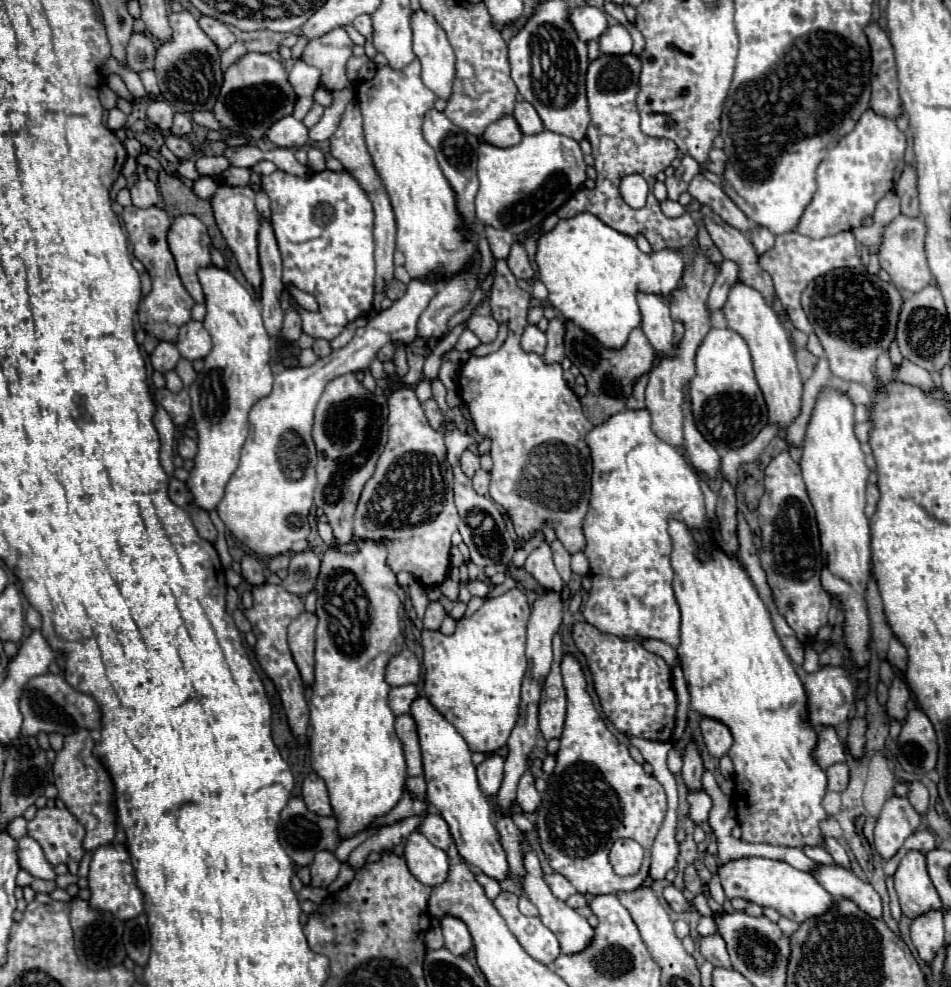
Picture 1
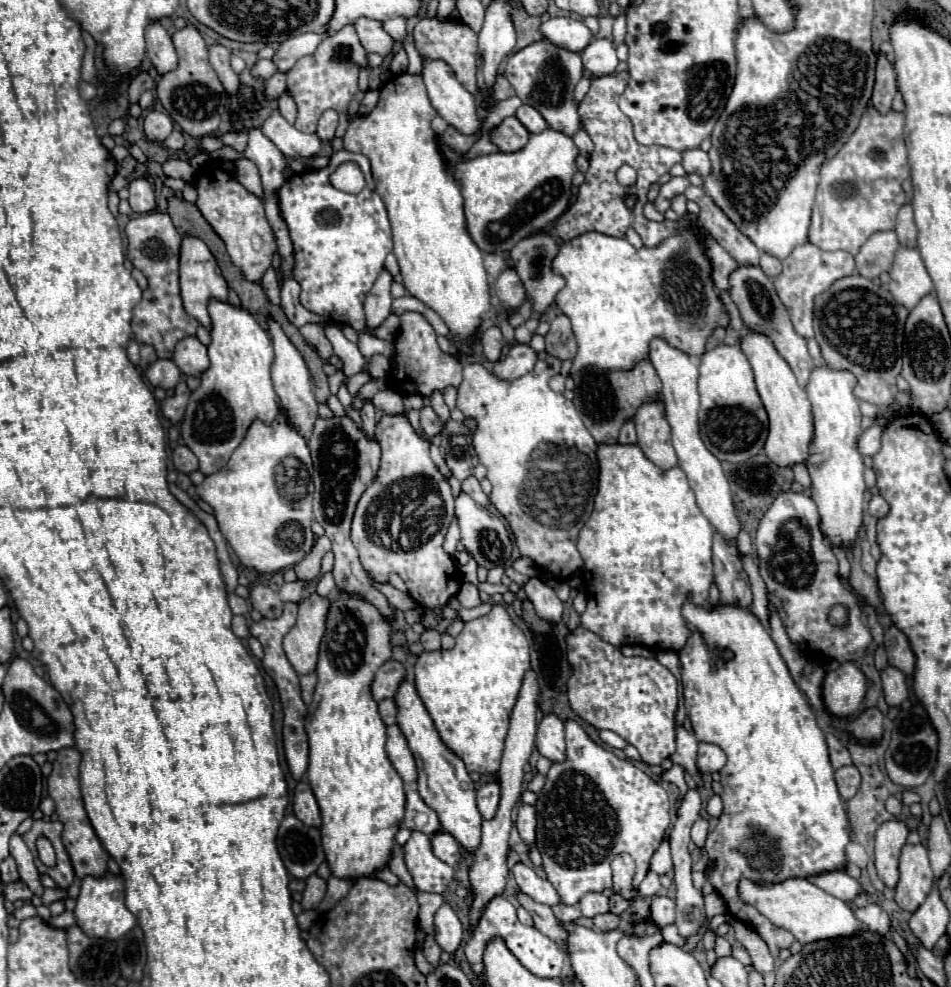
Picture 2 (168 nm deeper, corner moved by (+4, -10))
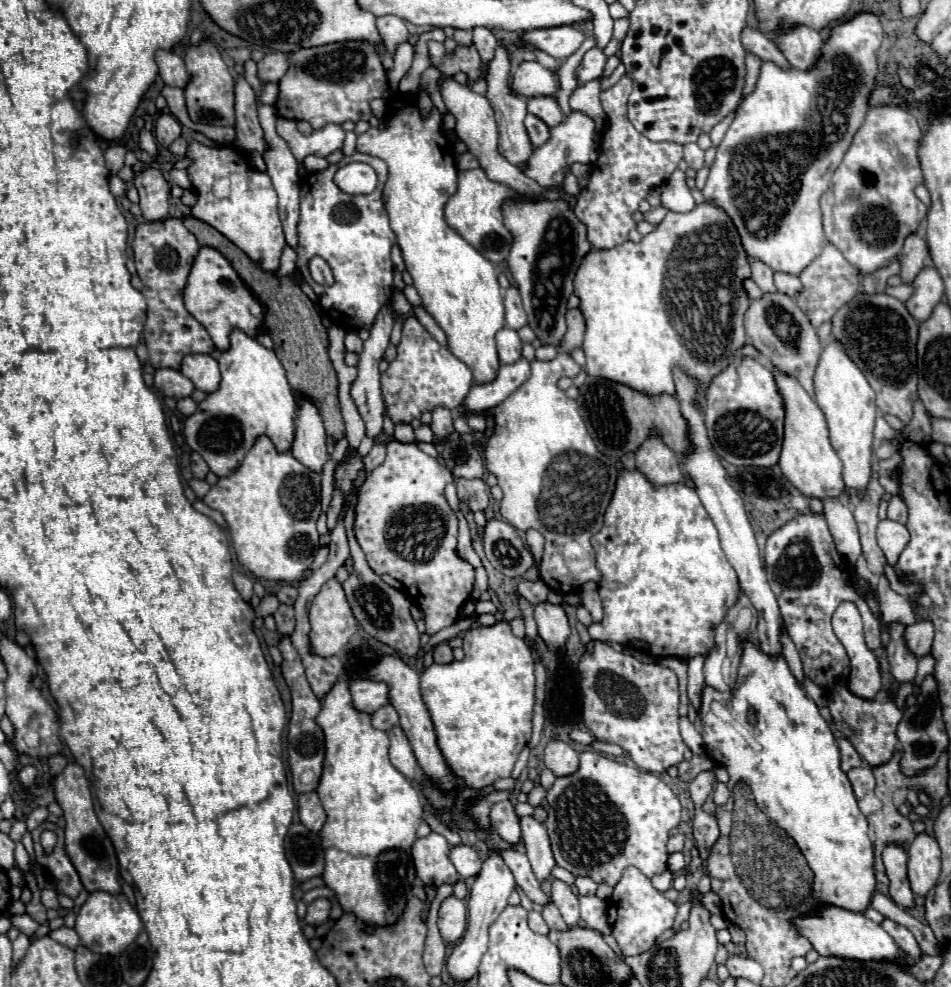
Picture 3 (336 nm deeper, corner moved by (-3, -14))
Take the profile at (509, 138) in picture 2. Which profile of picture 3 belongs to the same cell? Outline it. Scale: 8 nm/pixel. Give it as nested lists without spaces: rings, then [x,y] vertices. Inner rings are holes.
[[[528,113],[524,123],[526,123],[528,135],[532,139],[532,145],[534,147],[542,147],[548,141],[548,137],[550,137],[550,127],[542,119],[536,119],[536,115],[532,115],[532,113]]]

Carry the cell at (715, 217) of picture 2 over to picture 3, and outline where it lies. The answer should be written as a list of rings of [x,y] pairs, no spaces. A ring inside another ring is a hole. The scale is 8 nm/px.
[[[750,259],[750,265],[752,265],[752,279],[754,279],[754,283],[756,283],[764,293],[772,293],[772,291],[776,291],[776,287],[774,287],[774,279],[772,279],[774,271],[772,271],[770,267],[766,267],[764,263],[754,261],[754,259]]]

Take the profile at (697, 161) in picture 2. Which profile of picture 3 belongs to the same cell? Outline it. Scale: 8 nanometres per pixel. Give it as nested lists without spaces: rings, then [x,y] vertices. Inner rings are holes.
[[[688,143],[684,145],[684,161],[688,163],[688,167],[698,171],[700,167],[704,167],[704,151],[696,143]]]

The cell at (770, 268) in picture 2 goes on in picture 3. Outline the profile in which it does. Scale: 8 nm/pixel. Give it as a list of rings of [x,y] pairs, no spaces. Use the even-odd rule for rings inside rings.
[[[774,273],[774,283],[776,283],[776,289],[788,297],[796,297],[802,291],[802,283],[796,275]]]

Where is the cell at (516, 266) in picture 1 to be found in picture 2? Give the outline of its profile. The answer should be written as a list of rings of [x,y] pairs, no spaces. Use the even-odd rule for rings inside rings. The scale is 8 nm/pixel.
[[[505,269],[497,277],[497,281],[495,281],[495,293],[501,299],[501,305],[505,309],[517,309],[517,307],[521,307],[521,303],[525,299],[525,287],[523,287],[517,271]]]

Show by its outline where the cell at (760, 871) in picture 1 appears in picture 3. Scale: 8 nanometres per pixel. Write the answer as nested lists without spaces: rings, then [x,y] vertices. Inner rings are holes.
[[[824,907],[818,915],[800,917],[794,921],[800,935],[804,935],[812,947],[822,957],[840,957],[840,959],[858,959],[858,961],[884,961],[900,963],[906,967],[904,957],[900,955],[900,947],[894,943],[894,939],[874,921],[866,919],[862,913],[852,913],[840,907]]]

